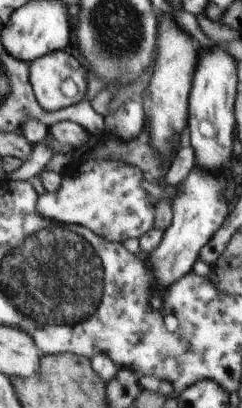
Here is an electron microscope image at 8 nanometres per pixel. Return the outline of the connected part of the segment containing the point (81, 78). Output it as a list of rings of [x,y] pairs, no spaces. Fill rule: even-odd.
[[[64,50],[54,51],[29,63],[29,79],[36,100],[45,111],[57,111],[85,98],[88,70]],[[72,80],[78,86],[75,96],[66,96],[62,84]]]

